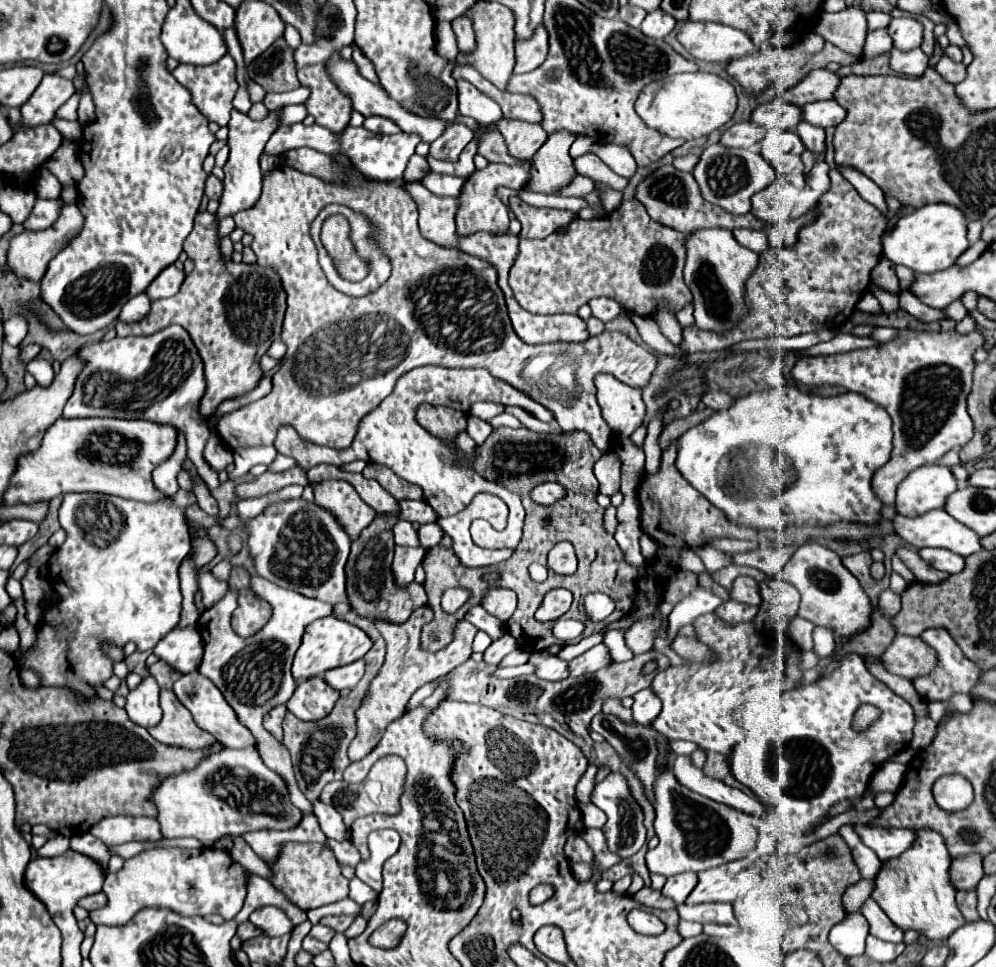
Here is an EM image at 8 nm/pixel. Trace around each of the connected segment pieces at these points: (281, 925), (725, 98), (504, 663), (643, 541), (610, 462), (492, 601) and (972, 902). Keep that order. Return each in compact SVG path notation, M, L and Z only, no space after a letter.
M262 907L262 909L256 909L250 915L250 921L256 927L264 929L264 933L268 937L278 937L278 935L290 933L294 929L294 925L288 919L288 915L282 909L278 909L278 907Z
M696 71L648 83L636 101L636 113L650 129L656 129L668 137L698 139L726 125L732 119L736 105L738 97L730 81L716 73Z
M517 648L500 662L499 667L512 667L526 664L530 655L531 652Z
M643 534L640 538L641 553L645 560L655 557L659 544L649 535Z
M604 453L596 465L594 465L594 475L600 483L600 493L604 495L614 495L620 489L620 459L616 453Z
M497 586L492 587L488 591L482 607L488 613L496 615L498 619L508 619L516 609L516 595L512 591L508 591L508 589L498 589Z
M958 891L956 893L956 905L962 911L966 921L978 921L980 915L976 911L976 891Z

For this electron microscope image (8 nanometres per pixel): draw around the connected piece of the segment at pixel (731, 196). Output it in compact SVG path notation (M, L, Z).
M710 145L708 149L704 149L692 173L700 185L702 197L734 215L748 213L752 207L752 195L766 189L778 177L774 165L766 161L760 153L750 149L728 149L722 145Z

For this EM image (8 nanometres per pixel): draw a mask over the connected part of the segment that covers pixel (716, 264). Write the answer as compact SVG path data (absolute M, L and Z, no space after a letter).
M700 229L694 231L688 237L686 243L686 267L684 267L684 281L688 285L688 289L694 295L694 317L696 317L696 327L702 331L712 331L712 333L726 333L730 329L734 329L734 325L738 325L742 321L742 317L746 317L746 309L750 309L750 305L746 305L746 281L752 277L754 269L758 267L760 255L742 247L732 231L728 229Z

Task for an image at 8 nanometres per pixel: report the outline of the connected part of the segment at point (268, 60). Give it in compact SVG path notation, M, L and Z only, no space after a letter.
M284 37L274 41L274 45L270 45L270 49L266 49L266 53L262 53L256 63L246 69L246 73L268 93L282 93L300 87L296 79L294 49L288 47Z

